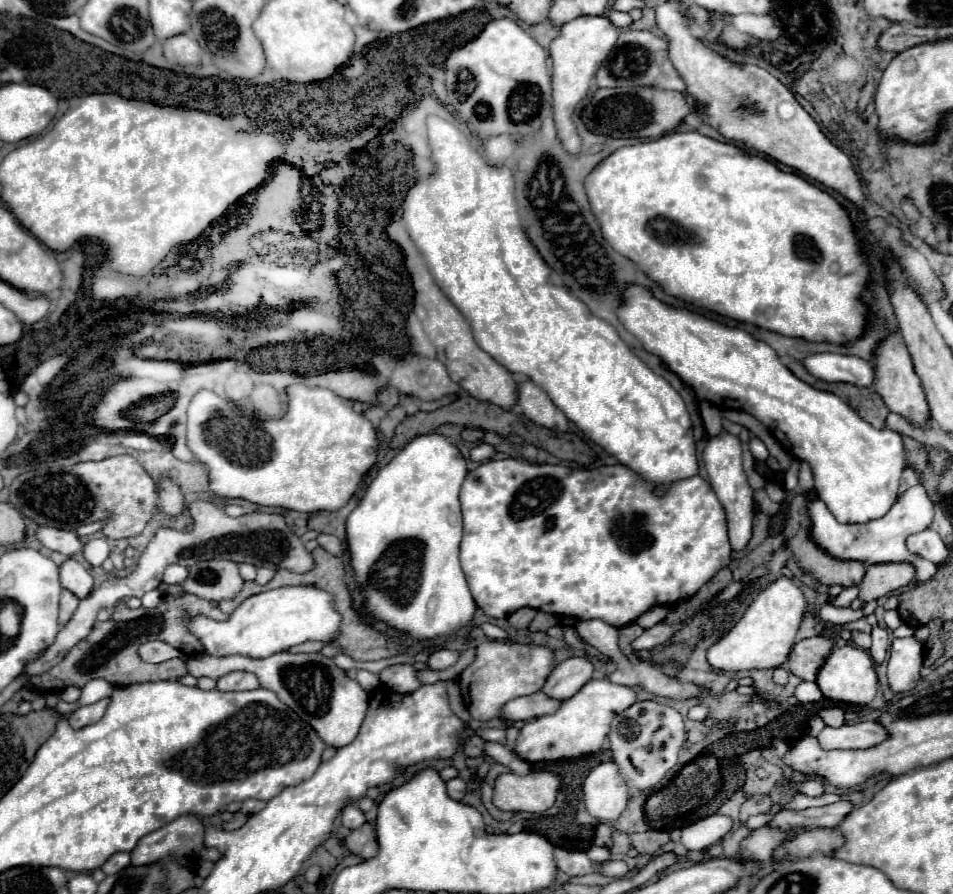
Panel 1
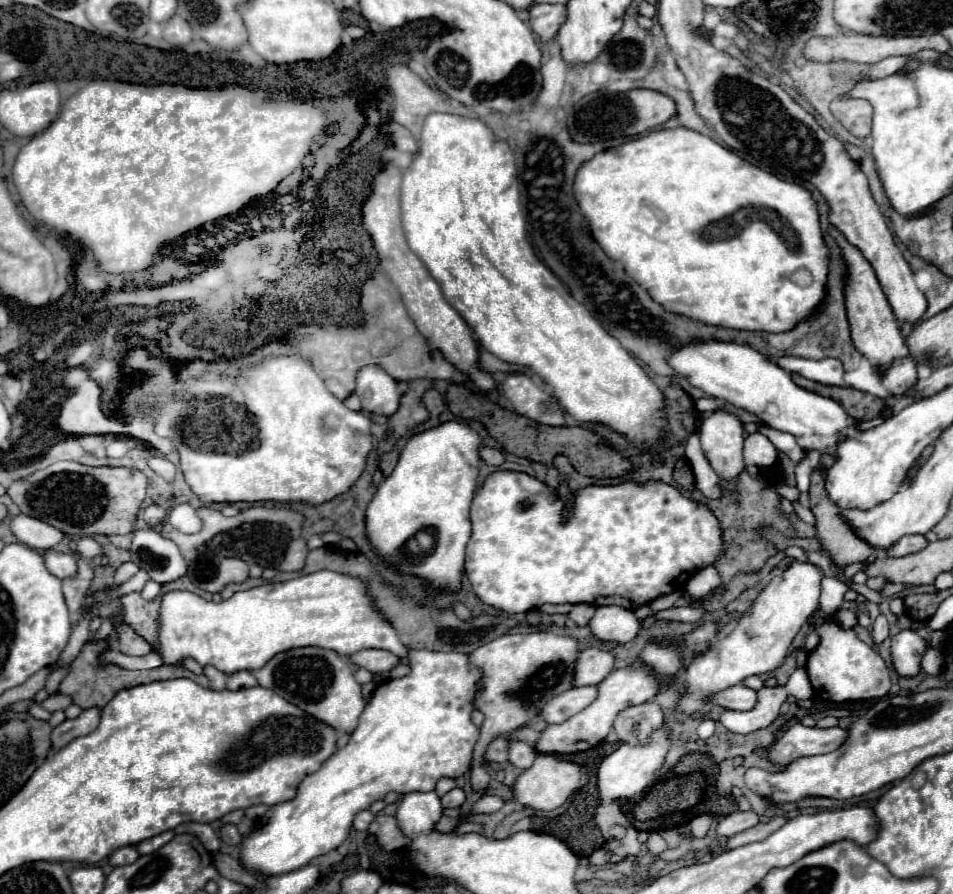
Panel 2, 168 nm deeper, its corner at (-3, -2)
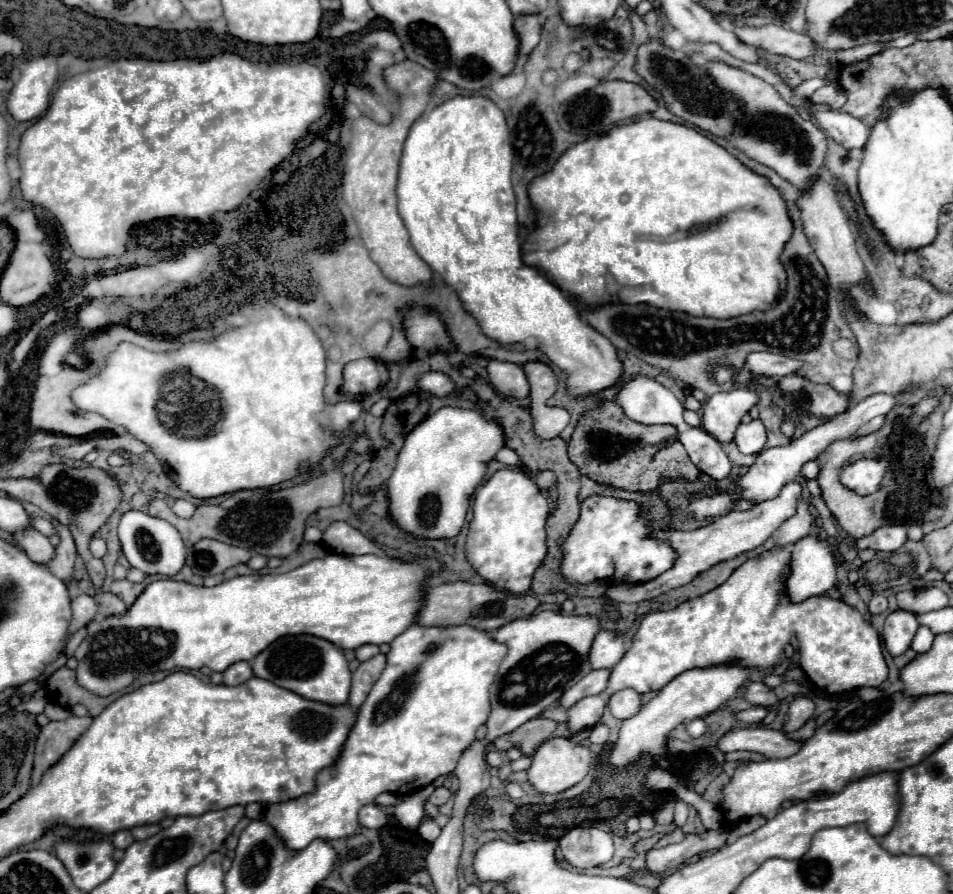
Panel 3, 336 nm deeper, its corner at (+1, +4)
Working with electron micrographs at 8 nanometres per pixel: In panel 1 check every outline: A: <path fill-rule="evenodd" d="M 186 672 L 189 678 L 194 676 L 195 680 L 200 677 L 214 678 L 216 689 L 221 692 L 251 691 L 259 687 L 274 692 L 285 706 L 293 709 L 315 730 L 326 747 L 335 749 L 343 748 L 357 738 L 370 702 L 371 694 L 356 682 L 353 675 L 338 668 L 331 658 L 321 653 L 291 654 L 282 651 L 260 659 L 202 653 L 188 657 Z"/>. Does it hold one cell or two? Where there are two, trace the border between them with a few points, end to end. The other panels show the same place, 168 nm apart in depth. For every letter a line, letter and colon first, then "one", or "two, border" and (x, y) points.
A: two, border (216, 680), (228, 671), (241, 669), (250, 671), (256, 677), (260, 686)

